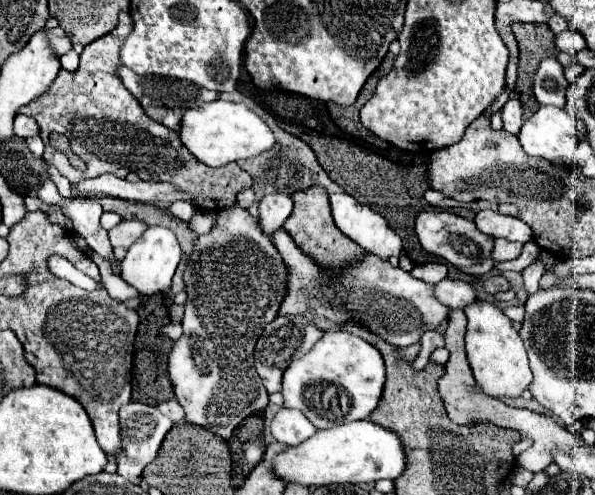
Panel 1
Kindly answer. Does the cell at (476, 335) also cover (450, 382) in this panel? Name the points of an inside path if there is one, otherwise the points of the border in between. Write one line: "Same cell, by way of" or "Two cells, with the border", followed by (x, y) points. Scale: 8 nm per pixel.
Two cells, with the border (464, 310), (468, 321), (465, 335), (465, 353), (467, 361), (469, 361), (471, 373), (475, 378), (475, 383), (485, 395), (496, 400), (504, 400)

